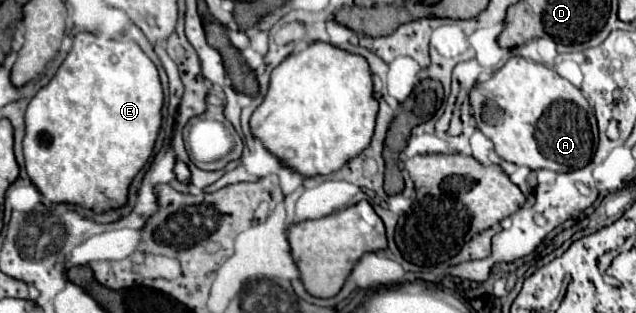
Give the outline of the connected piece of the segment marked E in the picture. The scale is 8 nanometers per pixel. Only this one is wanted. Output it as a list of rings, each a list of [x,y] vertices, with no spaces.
[[[78,33],[54,79],[32,97],[26,109],[24,157],[30,181],[50,203],[80,205],[96,213],[126,205],[132,179],[154,151],[162,125],[163,103],[158,71],[134,41]]]

